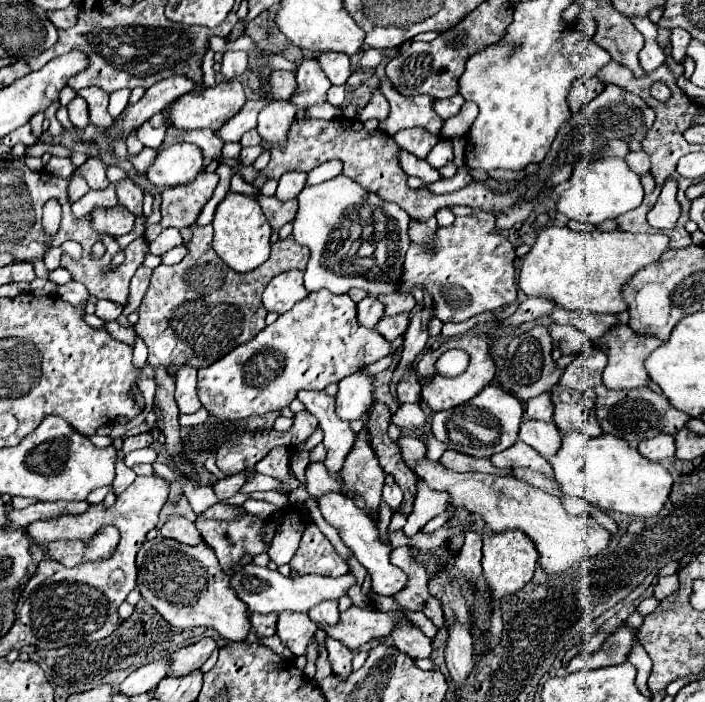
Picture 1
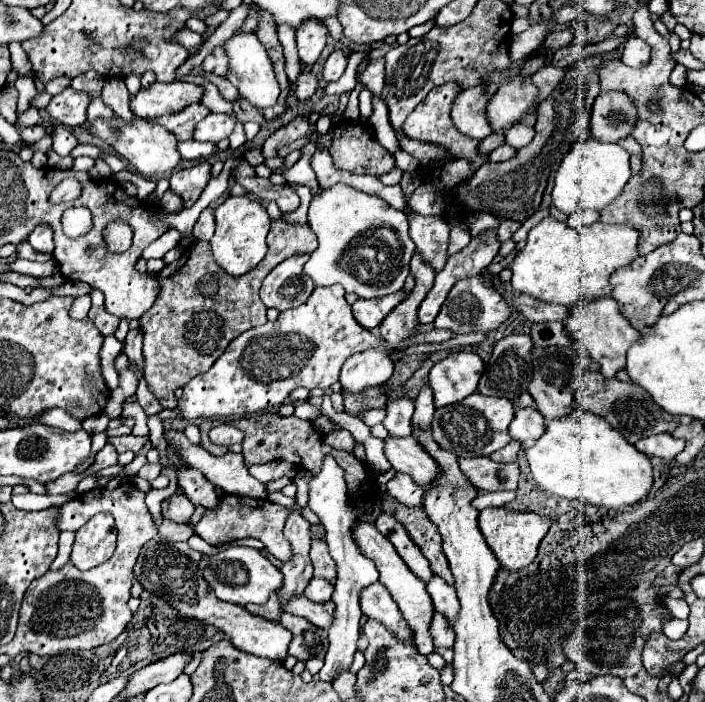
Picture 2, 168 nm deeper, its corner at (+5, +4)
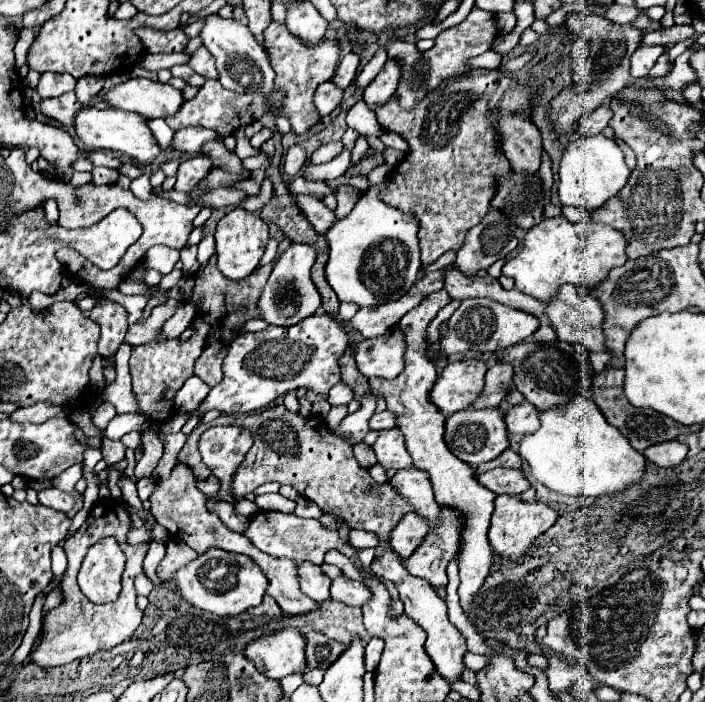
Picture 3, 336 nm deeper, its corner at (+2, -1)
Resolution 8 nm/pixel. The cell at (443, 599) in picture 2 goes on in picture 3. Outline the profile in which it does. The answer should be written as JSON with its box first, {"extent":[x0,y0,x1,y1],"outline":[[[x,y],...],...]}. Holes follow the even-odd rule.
{"extent":[403,509,461,587],"outline":[[[441,509],[441,521],[435,531],[427,533],[423,545],[409,557],[403,559],[403,565],[411,575],[429,581],[431,587],[447,587],[445,567],[459,551],[459,531],[461,521],[459,513]]]}

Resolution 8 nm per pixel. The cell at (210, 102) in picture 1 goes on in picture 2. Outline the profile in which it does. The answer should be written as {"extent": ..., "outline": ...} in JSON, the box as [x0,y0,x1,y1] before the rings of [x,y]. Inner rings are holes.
{"extent":[130,80,202,118],"outline":[[[174,80],[170,84],[154,82],[150,88],[140,88],[136,96],[130,96],[130,110],[136,116],[158,118],[164,114],[180,112],[188,104],[202,100],[202,88],[196,84]]]}

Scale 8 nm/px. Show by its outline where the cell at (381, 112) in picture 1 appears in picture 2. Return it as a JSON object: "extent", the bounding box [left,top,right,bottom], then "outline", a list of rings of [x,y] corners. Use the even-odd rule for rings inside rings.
{"extent":[356,58,384,96],"outline":[[[370,58],[366,68],[360,74],[356,74],[356,78],[370,92],[376,92],[380,96],[384,88],[384,58]]]}

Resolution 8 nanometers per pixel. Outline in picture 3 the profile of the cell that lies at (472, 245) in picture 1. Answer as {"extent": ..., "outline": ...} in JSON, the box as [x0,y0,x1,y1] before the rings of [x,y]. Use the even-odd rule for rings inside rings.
{"extent":[439,299,539,355],"outline":[[[463,299],[461,305],[455,309],[455,313],[447,319],[445,333],[439,339],[439,349],[443,355],[455,355],[467,351],[493,353],[525,341],[537,331],[537,327],[539,327],[539,319],[525,311],[511,309],[493,299]]]}

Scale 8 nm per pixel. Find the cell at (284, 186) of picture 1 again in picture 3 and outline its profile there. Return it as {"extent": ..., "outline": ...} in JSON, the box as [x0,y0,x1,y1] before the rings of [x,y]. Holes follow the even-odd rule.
{"extent":[309,141,343,165],"outline":[[[333,141],[333,143],[321,145],[319,149],[313,151],[313,155],[309,157],[309,163],[311,163],[311,165],[327,163],[327,161],[331,161],[333,157],[337,157],[337,153],[341,153],[341,151],[343,151],[343,143],[341,143],[341,141]]]}

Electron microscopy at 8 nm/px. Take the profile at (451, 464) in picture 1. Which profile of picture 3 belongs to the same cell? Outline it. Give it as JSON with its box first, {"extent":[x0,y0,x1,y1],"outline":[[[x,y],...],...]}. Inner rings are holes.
{"extent":[475,469,531,495],"outline":[[[491,469],[485,473],[477,473],[475,477],[495,495],[519,495],[531,487],[521,469]]]}

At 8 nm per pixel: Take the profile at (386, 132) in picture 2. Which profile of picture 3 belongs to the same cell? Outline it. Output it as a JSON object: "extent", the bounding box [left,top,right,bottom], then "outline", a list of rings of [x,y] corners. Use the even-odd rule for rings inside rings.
{"extent":[363,59,401,111],"outline":[[[389,59],[385,63],[383,71],[375,77],[375,81],[369,87],[365,87],[365,91],[363,91],[363,103],[371,111],[377,111],[379,105],[385,105],[389,101],[389,97],[395,93],[399,77],[401,77],[399,63],[393,61],[393,59]]]}

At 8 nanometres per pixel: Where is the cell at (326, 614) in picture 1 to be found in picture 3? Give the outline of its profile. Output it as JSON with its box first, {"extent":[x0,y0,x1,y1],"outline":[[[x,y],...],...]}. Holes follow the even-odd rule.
{"extent":[297,563,331,603],"outline":[[[301,563],[297,565],[297,573],[299,573],[299,581],[301,581],[301,591],[311,597],[317,603],[323,603],[327,599],[331,599],[331,579],[323,573],[321,567],[313,565],[313,563]]]}

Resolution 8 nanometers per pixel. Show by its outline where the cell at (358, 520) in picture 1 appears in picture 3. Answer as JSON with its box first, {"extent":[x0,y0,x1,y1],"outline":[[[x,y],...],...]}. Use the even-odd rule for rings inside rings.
{"extent":[369,551,467,681],"outline":[[[385,551],[383,555],[375,557],[371,569],[369,569],[373,575],[377,575],[379,579],[385,579],[385,581],[391,581],[397,591],[399,591],[399,599],[403,601],[405,605],[405,615],[411,617],[415,623],[419,623],[429,635],[427,635],[427,641],[425,641],[425,653],[431,657],[435,669],[439,671],[441,677],[445,677],[447,681],[455,681],[459,679],[461,671],[463,671],[463,653],[467,649],[465,645],[465,639],[461,637],[461,633],[449,623],[447,619],[447,607],[445,607],[445,601],[437,595],[437,591],[423,579],[419,577],[413,577],[401,563],[401,557],[395,553],[395,551]]]}

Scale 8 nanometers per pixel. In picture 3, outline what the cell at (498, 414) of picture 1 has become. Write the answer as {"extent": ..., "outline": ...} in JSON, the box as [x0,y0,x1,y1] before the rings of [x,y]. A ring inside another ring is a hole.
{"extent":[445,407,509,467],"outline":[[[495,407],[495,409],[457,411],[445,421],[445,443],[447,443],[447,447],[451,449],[451,453],[455,457],[469,463],[471,467],[487,463],[487,461],[499,457],[509,447],[505,413],[499,407]]]}

